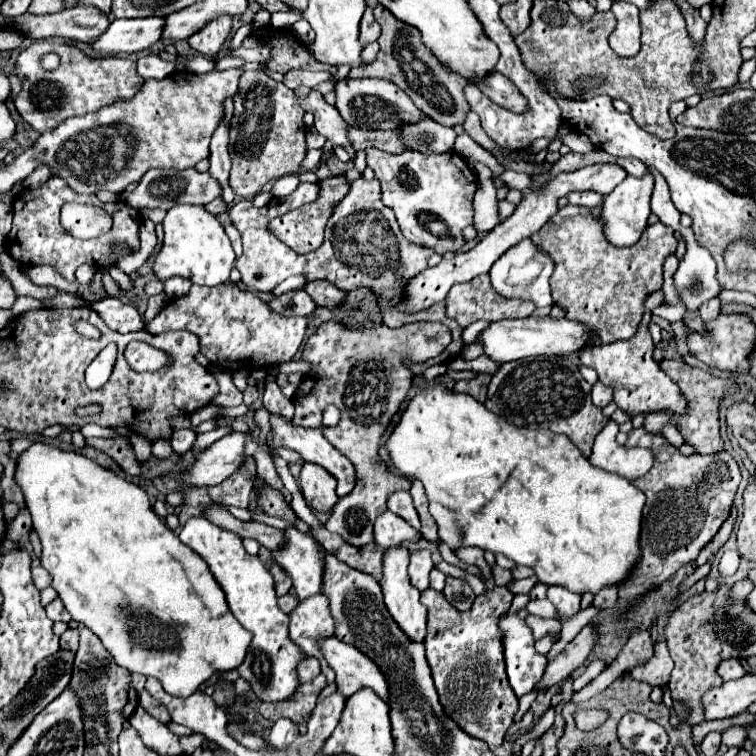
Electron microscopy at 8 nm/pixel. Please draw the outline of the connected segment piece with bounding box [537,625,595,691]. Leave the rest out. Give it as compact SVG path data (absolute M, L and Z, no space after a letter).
M587 625L553 661L549 661L545 677L541 677L541 685L537 685L537 691L559 685L563 679L567 679L579 665L583 665L593 645L595 645L595 629Z

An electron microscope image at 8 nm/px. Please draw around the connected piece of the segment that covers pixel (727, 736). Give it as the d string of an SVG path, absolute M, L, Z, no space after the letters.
M731 727L729 731L723 733L723 743L729 747L743 749L743 743L747 739L747 729L745 727Z

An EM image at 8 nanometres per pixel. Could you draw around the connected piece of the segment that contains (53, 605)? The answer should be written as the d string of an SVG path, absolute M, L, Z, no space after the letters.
M55 599L55 601L51 601L47 605L47 615L51 617L51 621L65 621L65 623L69 623L69 619L71 619L71 615L65 611L65 607L63 607L63 603L59 599Z

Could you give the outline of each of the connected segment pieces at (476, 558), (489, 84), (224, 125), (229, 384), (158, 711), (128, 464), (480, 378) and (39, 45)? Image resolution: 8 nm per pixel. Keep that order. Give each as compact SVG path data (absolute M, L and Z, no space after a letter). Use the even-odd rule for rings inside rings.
M461 547L461 549L457 549L455 553L457 553L459 559L463 559L465 563L477 565L477 567L483 571L483 577L485 577L485 579L491 577L491 569L489 569L489 565L487 565L485 559L483 559L483 551L481 551L481 549L477 549L477 547Z
M491 73L485 79L485 85L479 87L485 95L489 95L489 99L513 113L525 113L525 109L529 109L529 103L525 101L525 97L521 97L521 91L513 85L513 81L509 81L505 75L501 73Z
M225 113L221 117L221 125L217 127L217 131L211 137L211 153L209 153L209 175L215 177L221 187L223 187L223 199L227 203L231 203L235 199L233 189L229 187L229 169L231 169L231 159L229 159L229 151L227 151L227 143L229 143L229 123L225 119Z
M215 371L213 375L215 375L221 391L211 401L211 405L217 405L217 407L237 407L237 405L241 405L243 403L243 393L233 385L231 373L229 371Z
M145 689L139 691L139 703L155 717L155 719L161 719L163 723L171 723L171 717L169 717L169 711L163 703L159 703L157 699L153 699Z
M93 437L93 439L87 439L87 445L113 457L127 475L131 475L131 477L141 475L141 465L139 465L135 451L127 439L95 439Z
M479 373L475 379L469 379L469 381L457 381L455 387L453 387L453 391L471 395L471 397L475 397L477 401L485 401L489 381L491 381L491 375L489 375L489 373Z
M33 41L25 47L15 63L15 73L21 81L21 91L13 97L13 105L19 115L37 131L45 133L55 129L69 117L93 113L105 105L113 105L117 101L131 99L143 85L143 77L135 69L133 59L119 57L91 57L83 53L73 41ZM55 51L59 55L59 67L47 71L41 67L41 59L45 53Z

